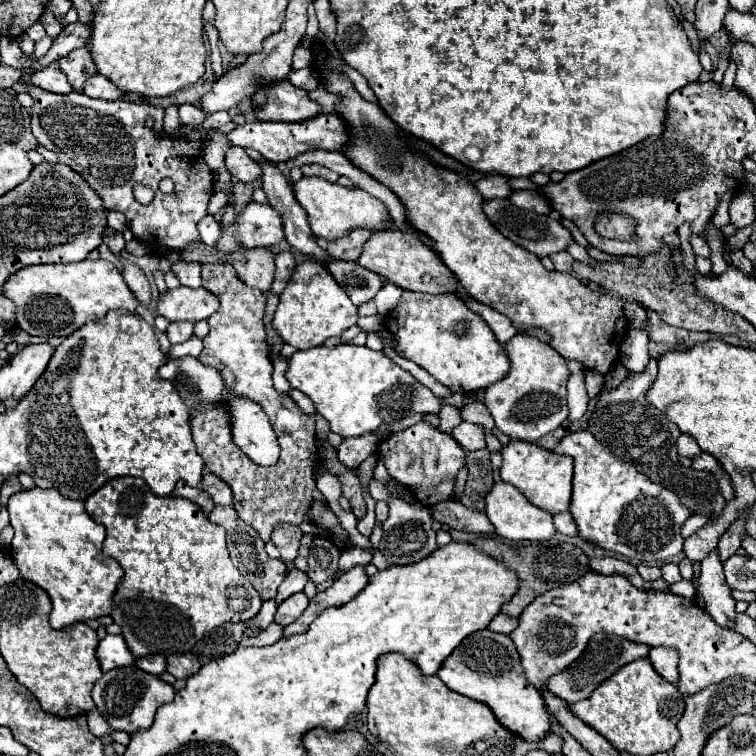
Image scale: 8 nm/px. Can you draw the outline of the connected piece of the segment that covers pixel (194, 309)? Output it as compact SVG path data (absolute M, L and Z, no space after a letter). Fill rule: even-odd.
M177 287L169 289L165 295L159 295L157 311L169 321L189 321L197 323L201 319L209 319L215 313L219 301L205 287Z

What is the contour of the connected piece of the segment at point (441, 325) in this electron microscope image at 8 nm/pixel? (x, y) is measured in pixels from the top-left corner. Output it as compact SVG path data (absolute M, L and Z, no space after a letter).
M403 291L397 307L385 317L385 327L397 337L397 351L401 357L411 359L425 371L429 371L439 383L449 387L455 393L471 393L475 389L487 387L499 379L503 379L509 371L509 359L503 351L501 343L497 341L491 327L475 313L471 311L457 293L415 293L415 291Z

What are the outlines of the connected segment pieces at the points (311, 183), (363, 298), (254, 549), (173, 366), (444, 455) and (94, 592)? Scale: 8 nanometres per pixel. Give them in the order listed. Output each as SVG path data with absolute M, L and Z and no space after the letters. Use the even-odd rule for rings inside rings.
M303 177L301 181L293 183L293 193L295 193L295 199L301 203L301 207L307 211L309 225L315 237L325 237L331 241L331 239L347 235L351 229L385 231L391 225L389 211L385 209L385 205L357 187L347 189L337 183L329 183L325 179Z
M331 259L329 265L325 267L337 279L337 283L343 287L343 291L351 297L355 305L369 303L377 295L377 291L383 287L381 277L377 273L367 271L357 263Z
M217 505L211 513L209 513L209 519L217 525L223 525L225 531L227 531L227 549L231 553L231 561L233 565L241 571L241 575L251 581L251 585L257 589L257 593L261 595L263 601L267 599L273 599L275 593L277 593L277 587L281 585L281 581L285 579L287 575L287 567L281 559L269 559L269 555L265 553L265 543L257 537L257 531L251 527L251 525L245 525L245 521L241 521L237 517L237 511L233 507L223 507L223 505Z
M167 357L167 363L159 369L159 375L175 385L189 409L193 409L199 401L217 401L227 397L221 373L199 363L195 357Z
M419 421L403 431L397 431L379 443L379 459L387 467L389 475L401 481L425 507L433 507L453 497L455 477L463 469L465 457L465 449L461 449L449 433L439 431L427 421Z
M23 489L9 497L7 503L15 537L11 555L23 579L43 587L53 603L49 623L53 629L69 627L77 621L109 615L111 597L123 569L117 561L103 553L105 527L95 523L85 511L83 501L73 501L57 493L57 489Z

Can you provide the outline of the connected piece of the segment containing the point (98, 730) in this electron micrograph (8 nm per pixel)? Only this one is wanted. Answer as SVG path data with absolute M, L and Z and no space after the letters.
M97 709L89 711L87 713L87 721L89 721L89 731L97 737L103 737L103 735L109 735L111 729L107 725L107 721L101 717L101 713L97 713Z

